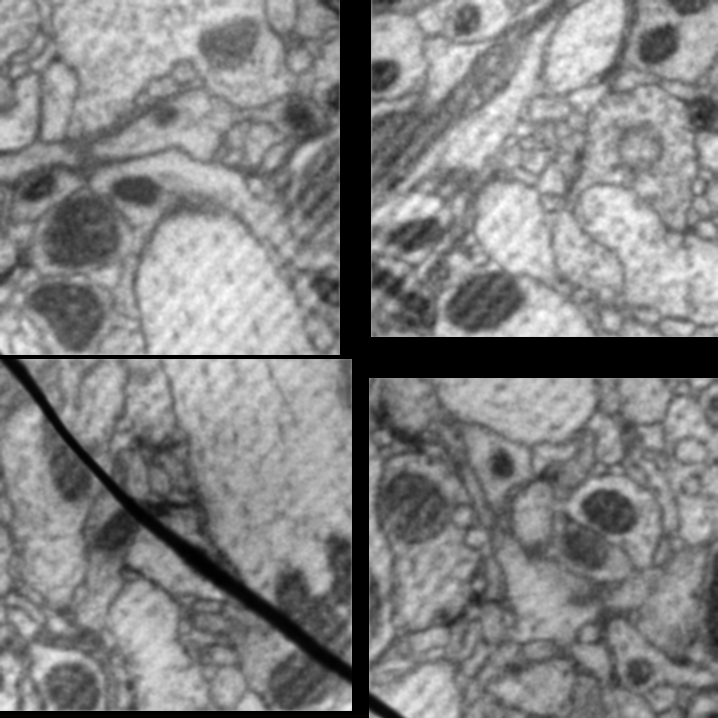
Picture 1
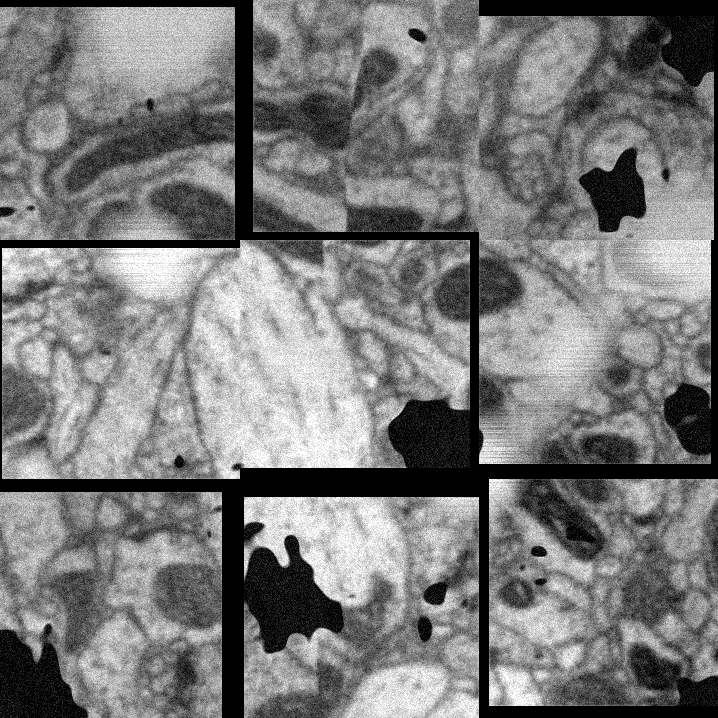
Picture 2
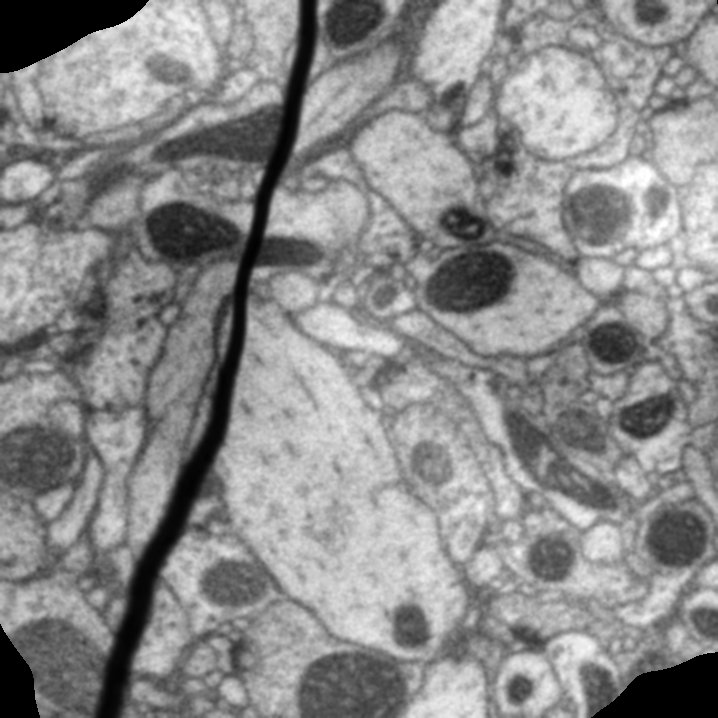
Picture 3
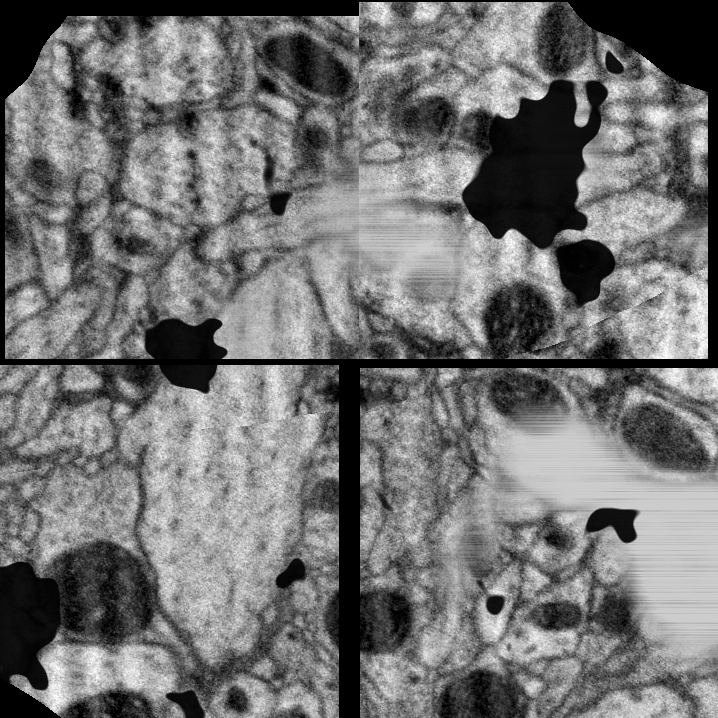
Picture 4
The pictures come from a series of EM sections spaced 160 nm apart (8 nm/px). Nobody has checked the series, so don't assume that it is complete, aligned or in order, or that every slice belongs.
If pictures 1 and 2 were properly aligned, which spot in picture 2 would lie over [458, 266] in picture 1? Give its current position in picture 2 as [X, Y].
[442, 257]

